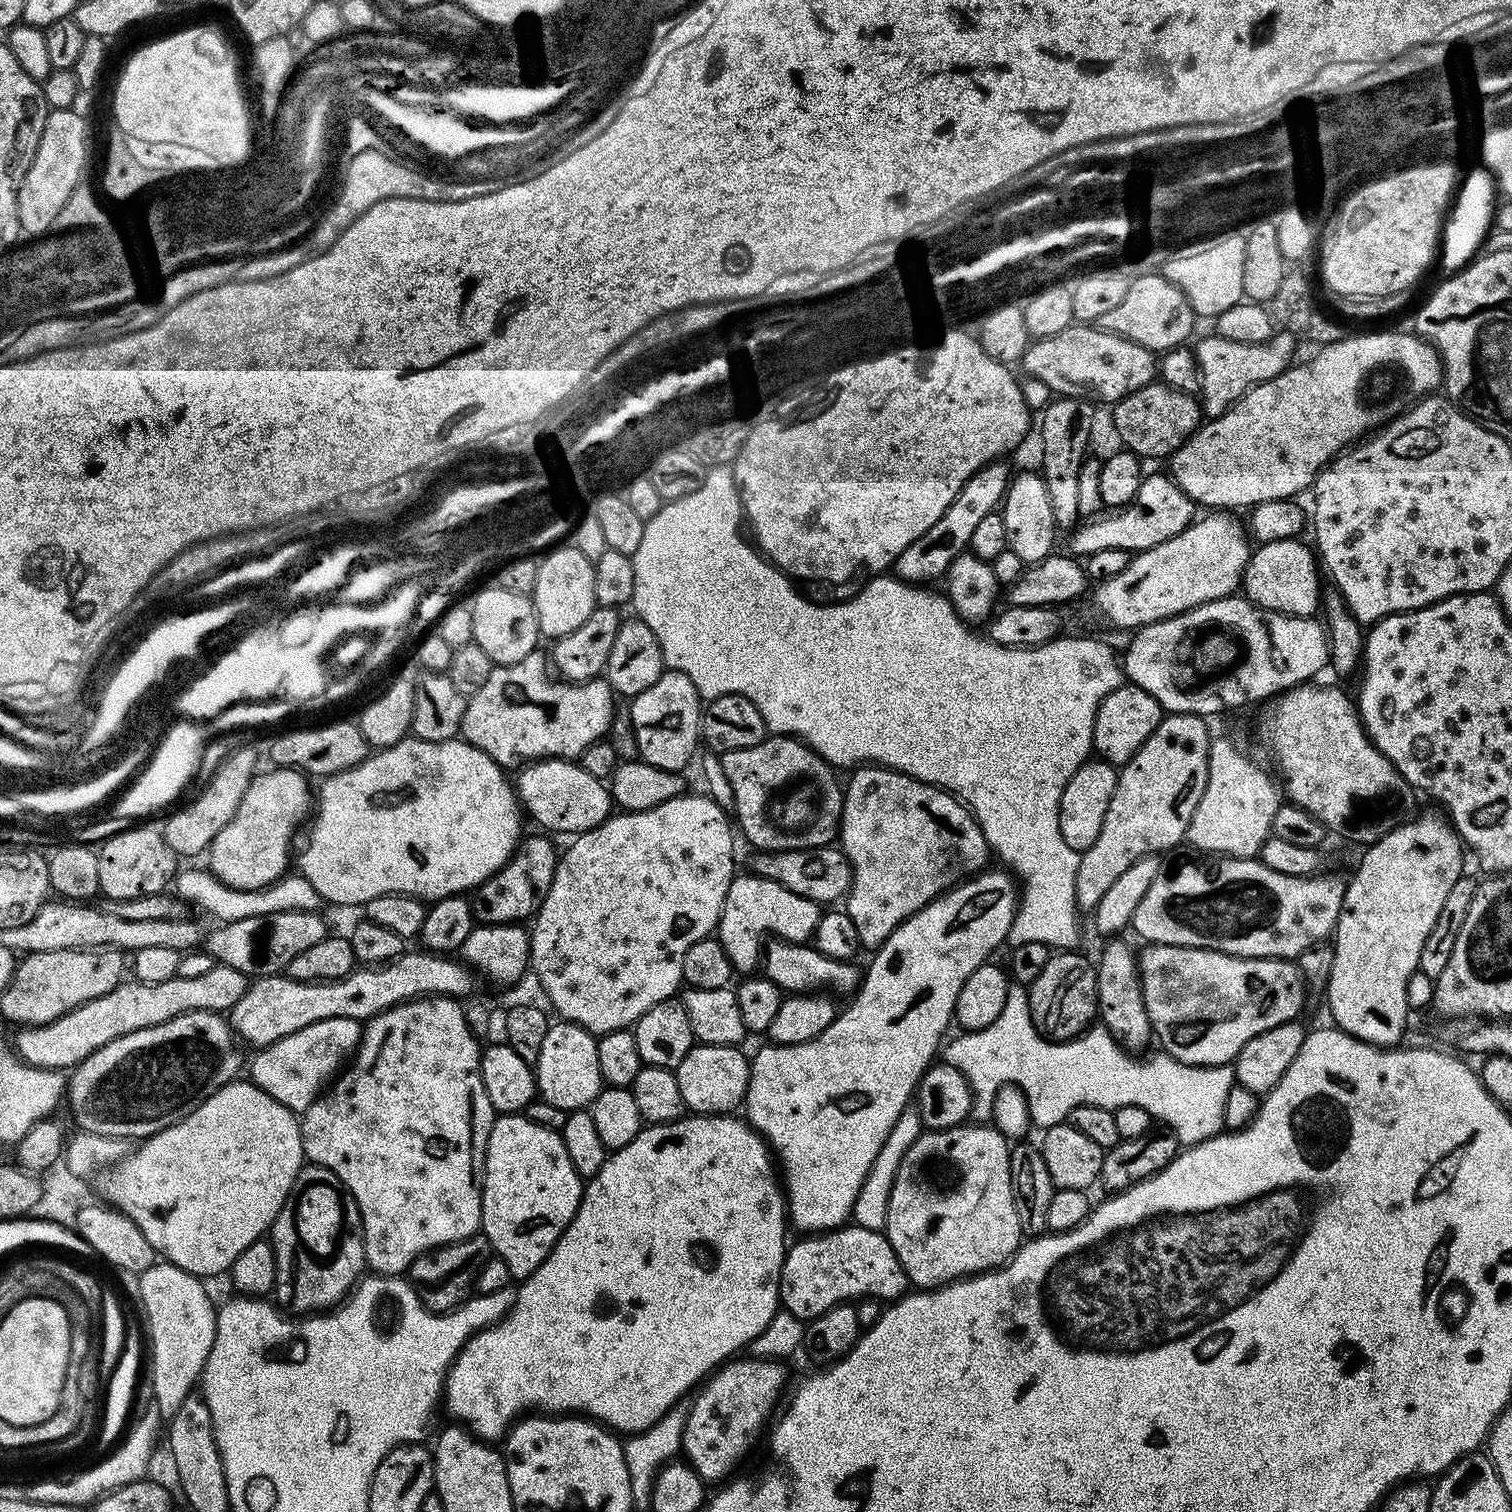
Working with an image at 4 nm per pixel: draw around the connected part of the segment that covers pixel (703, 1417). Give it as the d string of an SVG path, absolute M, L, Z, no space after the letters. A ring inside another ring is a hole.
M740 1359L725 1363L707 1377L706 1383L695 1393L696 1401L691 1401L688 1418L684 1421L683 1459L705 1482L727 1481L733 1475L731 1472L747 1458L752 1443L759 1438L760 1431L761 1436L765 1431L764 1419L777 1411L780 1391L788 1380L785 1365L779 1360Z

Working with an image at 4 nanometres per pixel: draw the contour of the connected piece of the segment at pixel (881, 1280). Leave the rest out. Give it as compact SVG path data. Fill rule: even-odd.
M845 1226L796 1239L787 1245L780 1275L780 1308L794 1318L807 1322L839 1304L860 1302L863 1296L896 1300L909 1289L902 1262L883 1231Z

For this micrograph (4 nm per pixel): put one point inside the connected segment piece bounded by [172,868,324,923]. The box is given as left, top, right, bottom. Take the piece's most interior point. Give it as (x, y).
(290, 893)

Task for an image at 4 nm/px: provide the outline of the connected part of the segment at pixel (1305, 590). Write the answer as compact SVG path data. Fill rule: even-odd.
M1300 538L1279 540L1260 544L1253 551L1244 571L1242 592L1257 608L1265 608L1271 612L1284 612L1287 616L1312 618L1317 615L1322 604L1321 569L1318 567L1317 553L1309 545L1308 549L1302 541L1303 539Z

